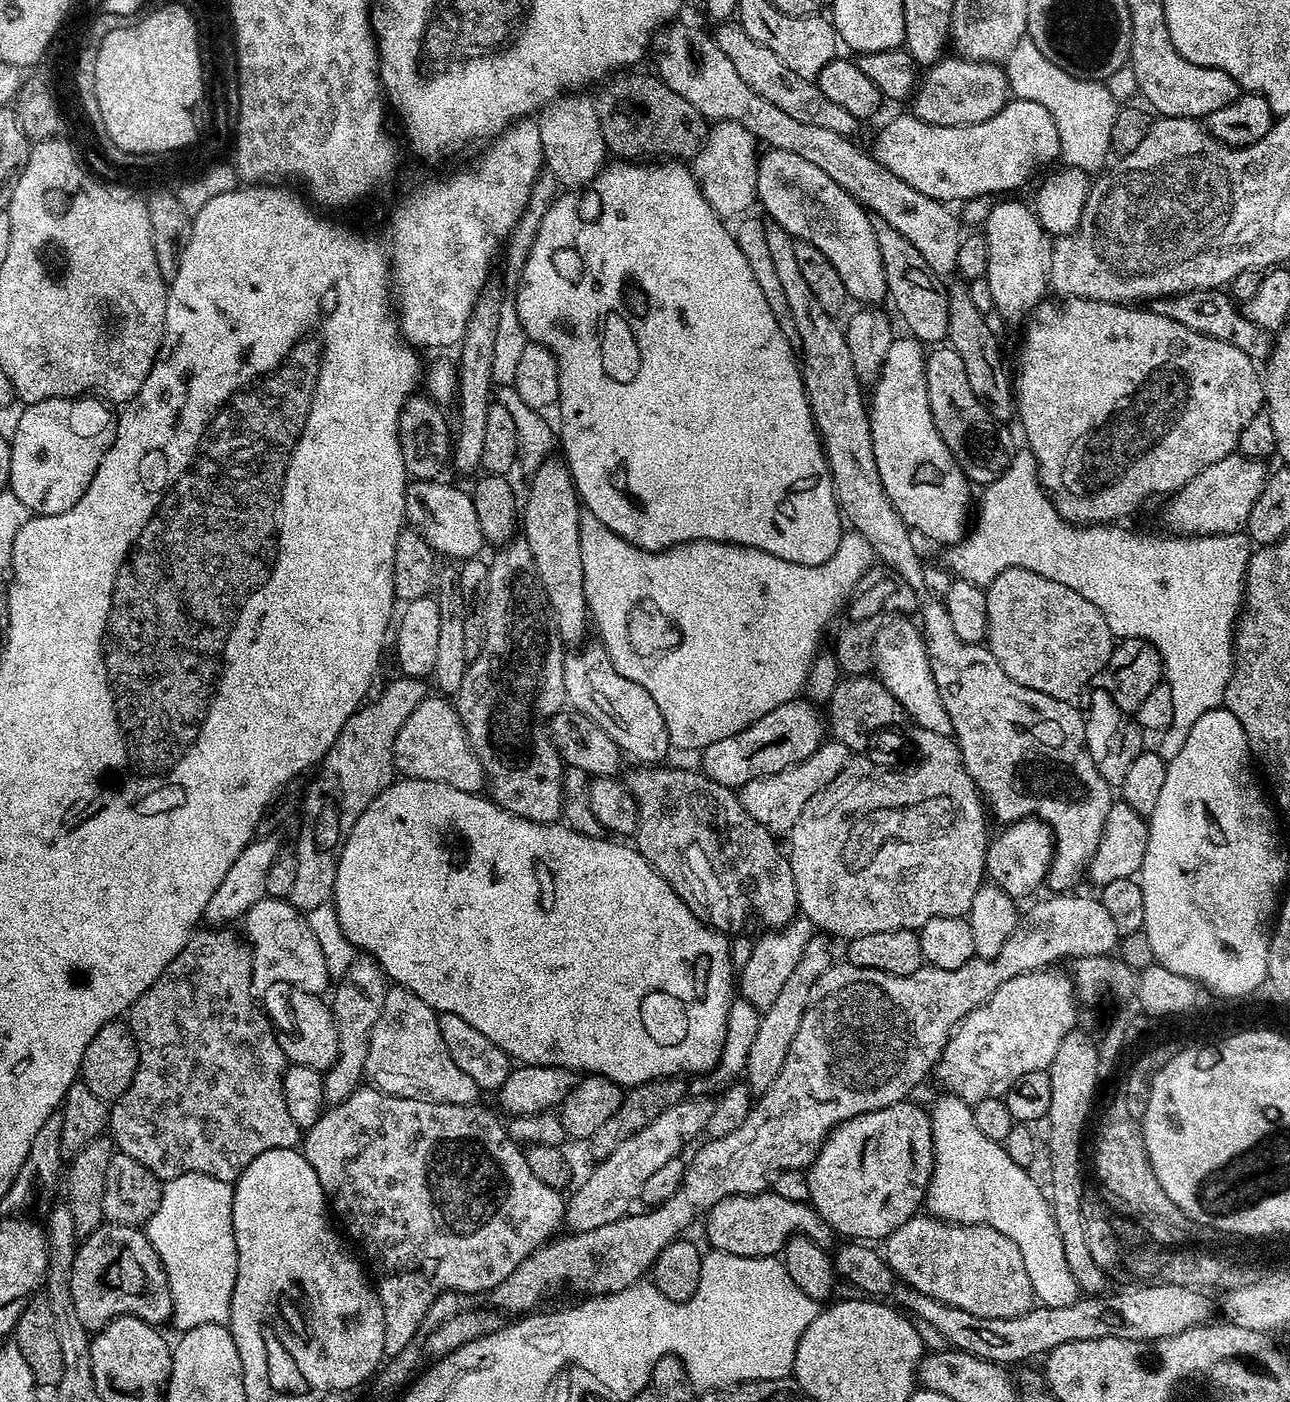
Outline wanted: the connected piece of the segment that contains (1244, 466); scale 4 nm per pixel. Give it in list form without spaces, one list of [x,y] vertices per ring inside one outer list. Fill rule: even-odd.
[[[1239,454],[1206,466],[1165,503],[1169,503],[1164,508],[1164,524],[1168,527],[1165,529],[1181,536],[1225,536],[1241,531],[1247,525],[1250,510],[1254,510],[1254,502],[1258,502],[1258,494],[1262,494],[1268,474],[1265,461]]]

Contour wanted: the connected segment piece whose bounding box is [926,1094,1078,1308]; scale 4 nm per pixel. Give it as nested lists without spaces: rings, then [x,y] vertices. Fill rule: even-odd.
[[[943,1094],[930,1107],[932,1117],[932,1145],[934,1162],[932,1176],[928,1179],[926,1208],[937,1220],[959,1222],[961,1224],[985,1224],[999,1228],[1002,1234],[1010,1238],[1024,1252],[1026,1274],[1032,1276],[1032,1291],[1038,1294],[1038,1300],[1045,1308],[1050,1306],[1070,1306],[1077,1299],[1078,1289],[1070,1274],[1070,1266],[1064,1261],[1062,1238],[1056,1235],[1056,1219],[1050,1210],[1047,1195],[1040,1196],[1040,1188],[1032,1181],[1032,1172],[1016,1164],[1014,1158],[1006,1154],[1001,1141],[985,1140],[982,1130],[974,1126],[974,1114],[966,1100],[955,1094]]]

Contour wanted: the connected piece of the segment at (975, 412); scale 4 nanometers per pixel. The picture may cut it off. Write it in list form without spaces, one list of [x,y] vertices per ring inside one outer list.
[[[933,347],[927,353],[924,365],[926,398],[930,398],[930,414],[934,418],[934,426],[938,426],[938,434],[942,434],[946,446],[954,454],[958,466],[969,481],[995,480],[1008,469],[1014,455],[1012,436],[1004,429],[1007,427],[994,419],[986,406],[978,402],[978,398],[974,398],[974,390],[970,390],[970,381],[967,380],[966,370],[962,366],[962,358],[958,358],[952,347]]]

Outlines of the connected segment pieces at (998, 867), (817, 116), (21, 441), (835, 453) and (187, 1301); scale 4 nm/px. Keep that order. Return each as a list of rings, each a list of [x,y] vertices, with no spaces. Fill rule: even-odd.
[[[1029,818],[1015,820],[1003,829],[1000,837],[988,845],[987,875],[994,883],[1013,898],[1028,896],[1039,884],[1043,885],[1048,878],[1048,867],[1052,865],[1054,841],[1052,827],[1044,820]]]
[[[724,22],[717,28],[720,28],[714,32],[717,46],[722,50],[722,54],[726,54],[726,58],[730,58],[730,62],[734,62],[734,70],[738,70],[742,82],[746,82],[750,90],[754,90],[759,96],[766,98],[766,102],[778,106],[782,114],[790,114],[790,118],[798,122],[806,122],[809,126],[822,126],[826,130],[834,130],[834,134],[849,138],[855,137],[858,121],[854,114],[850,114],[850,110],[842,106],[834,106],[834,102],[830,102],[830,98],[822,94],[815,82],[798,78],[798,74],[786,67],[782,58],[774,54],[774,50],[758,46],[758,42],[754,42],[754,38],[750,38],[750,34],[746,34],[746,30],[742,30],[738,22]]]
[[[85,394],[83,396],[59,396],[58,398],[43,400],[37,404],[27,405],[27,407],[23,409],[24,413],[22,413],[21,416],[16,420],[16,424],[20,428],[14,429],[12,436],[10,435],[12,446],[12,453],[10,454],[10,470],[12,471],[11,479],[15,481],[15,483],[11,485],[10,489],[14,495],[18,496],[19,501],[21,501],[22,504],[28,508],[29,513],[38,516],[53,516],[54,514],[62,514],[66,510],[70,510],[72,507],[74,507],[74,505],[77,504],[82,498],[82,494],[86,494],[86,490],[90,486],[90,482],[94,482],[94,474],[98,470],[98,466],[102,462],[102,458],[106,454],[106,450],[110,450],[110,446],[116,437],[116,422],[118,416],[115,411],[112,413],[111,410],[113,411],[113,409],[109,407],[109,405],[105,403],[103,399],[97,398],[92,394]],[[39,460],[40,469],[38,469],[37,472],[35,472],[35,470],[32,468],[24,468],[24,464],[36,464],[39,462]]]
[[[766,223],[766,243],[774,262],[774,271],[778,274],[780,285],[786,294],[786,302],[790,305],[790,316],[794,318],[794,326],[798,330],[798,360],[802,365],[804,377],[804,393],[808,396],[808,405],[816,423],[816,430],[820,434],[820,442],[824,446],[824,457],[828,460],[828,473],[832,476],[832,488],[836,491],[836,503],[840,506],[843,519],[850,523],[851,531],[862,534],[866,542],[870,542],[875,559],[881,565],[892,568],[906,581],[911,588],[920,590],[924,588],[923,572],[925,565],[920,562],[916,553],[916,544],[913,533],[898,510],[890,502],[886,490],[882,486],[882,478],[878,478],[878,464],[874,462],[874,442],[872,441],[872,422],[870,408],[866,403],[866,396],[862,391],[860,379],[854,374],[854,362],[850,362],[850,346],[846,346],[844,328],[836,325],[837,317],[833,313],[822,310],[818,306],[818,298],[806,283],[802,269],[798,266],[798,258],[794,254],[796,240],[782,226]]]
[[[187,1172],[163,1185],[158,1210],[154,1210],[147,1222],[148,1241],[154,1246],[164,1267],[164,1273],[168,1275],[172,1295],[171,1323],[177,1324],[180,1330],[207,1324],[227,1325],[230,1318],[230,1302],[238,1270],[238,1250],[232,1221],[232,1189],[233,1185],[229,1181],[210,1178],[197,1172]]]

